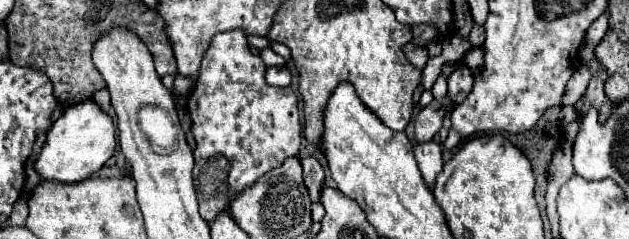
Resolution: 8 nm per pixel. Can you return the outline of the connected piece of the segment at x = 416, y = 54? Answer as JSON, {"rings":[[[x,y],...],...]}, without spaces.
{"rings":[[[407,44],[405,46],[405,56],[411,60],[411,64],[415,64],[417,68],[425,68],[425,62],[427,62],[427,50],[423,46],[417,46],[417,44]]]}

